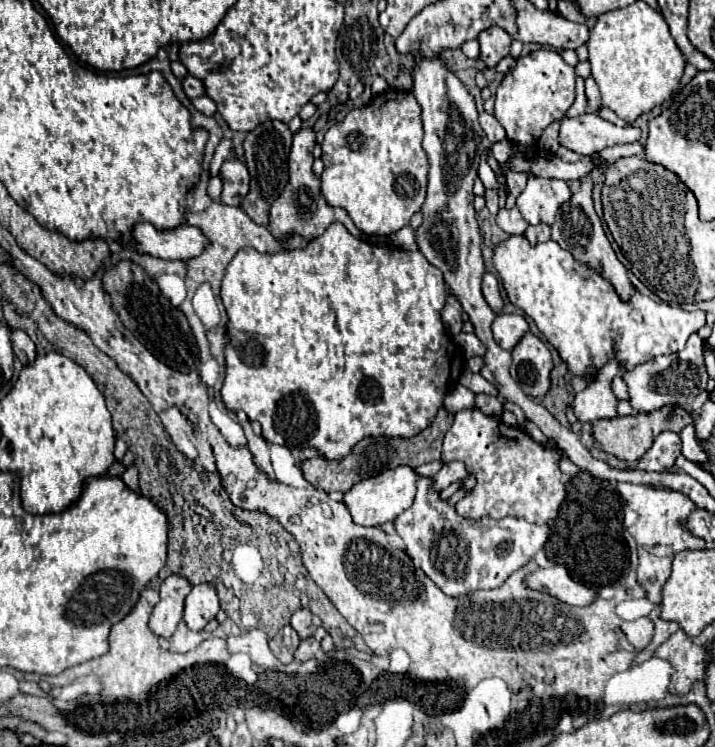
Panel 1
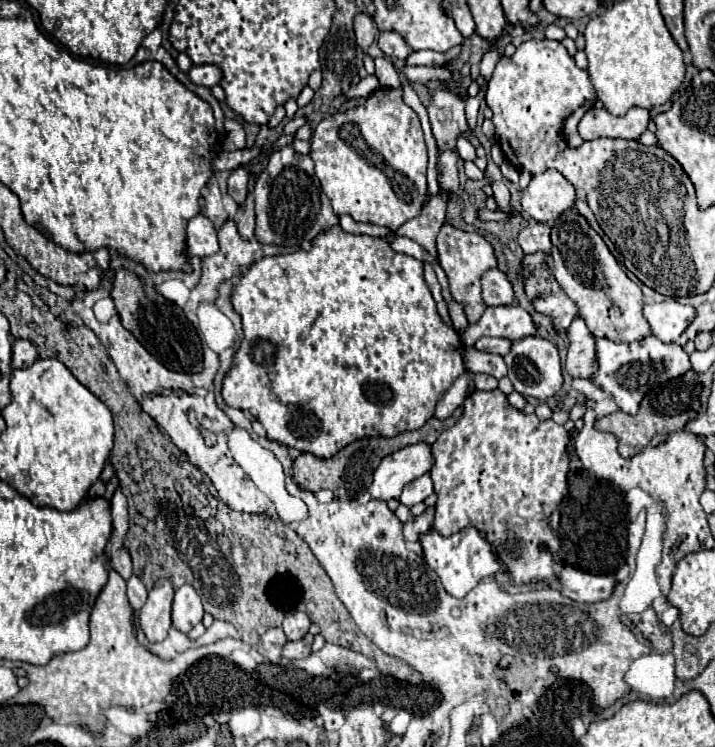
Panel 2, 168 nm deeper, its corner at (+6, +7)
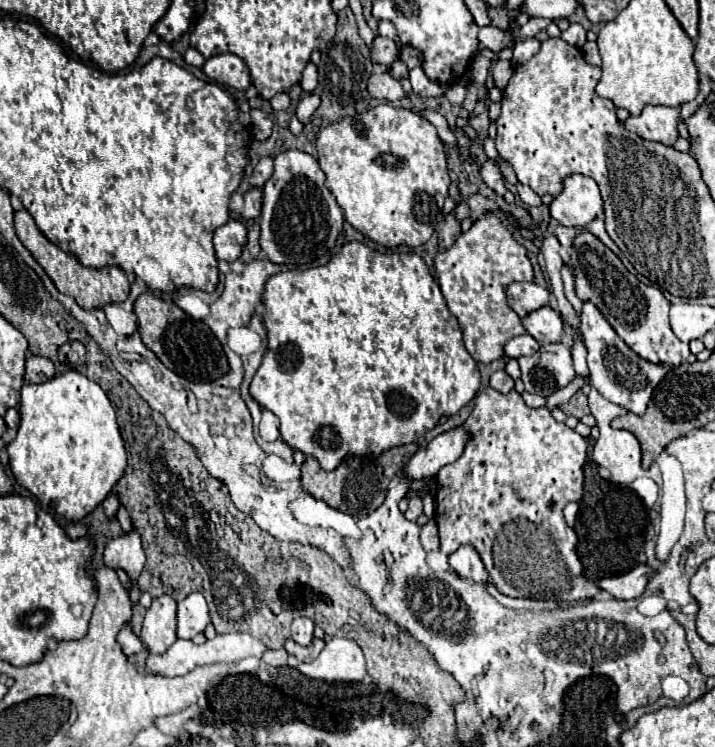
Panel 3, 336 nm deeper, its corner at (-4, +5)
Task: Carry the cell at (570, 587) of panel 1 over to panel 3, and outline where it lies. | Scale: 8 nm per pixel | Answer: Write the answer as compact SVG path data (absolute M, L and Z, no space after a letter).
M642 563L642 565L638 565L636 569L632 569L630 573L602 579L602 581L600 581L600 587L602 587L604 591L608 591L610 595L614 595L616 599L636 599L636 597L640 597L640 595L646 591L648 579L650 579L654 573L656 573L656 571L654 571L650 565Z

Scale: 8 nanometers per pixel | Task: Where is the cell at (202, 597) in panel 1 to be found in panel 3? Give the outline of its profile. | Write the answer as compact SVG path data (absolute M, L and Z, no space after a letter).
M190 593L178 603L178 639L192 639L210 623L208 605L202 593Z

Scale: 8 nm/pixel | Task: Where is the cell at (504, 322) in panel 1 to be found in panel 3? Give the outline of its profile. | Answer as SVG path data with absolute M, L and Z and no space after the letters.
M542 307L522 319L526 331L540 343L558 343L564 335L564 319L552 307Z

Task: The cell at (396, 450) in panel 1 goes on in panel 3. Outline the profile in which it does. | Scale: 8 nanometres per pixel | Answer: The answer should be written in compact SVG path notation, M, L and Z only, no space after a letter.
M410 443L388 449L382 455L356 455L334 471L324 471L314 457L306 455L306 461L302 465L302 489L312 497L324 501L332 509L338 509L352 517L364 517L382 505L388 491L388 483L400 473L400 469L416 453L416 449L418 445Z

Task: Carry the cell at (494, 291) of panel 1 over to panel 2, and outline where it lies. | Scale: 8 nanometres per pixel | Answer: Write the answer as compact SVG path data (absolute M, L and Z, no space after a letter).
M488 269L482 275L482 299L484 299L484 305L488 305L488 307L514 303L512 285L508 283L508 279L502 271Z

